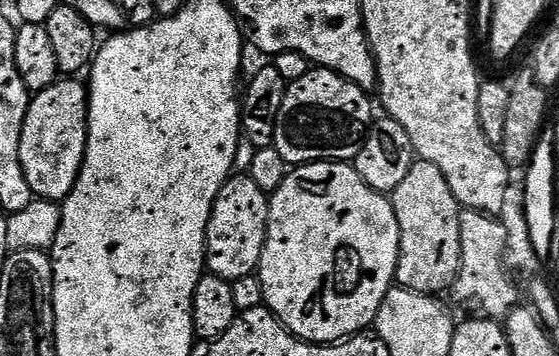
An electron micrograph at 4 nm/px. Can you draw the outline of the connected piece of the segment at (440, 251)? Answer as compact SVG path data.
M415 162L408 177L392 192L392 202L402 234L397 286L433 296L451 290L462 268L462 211L444 173L434 163Z

